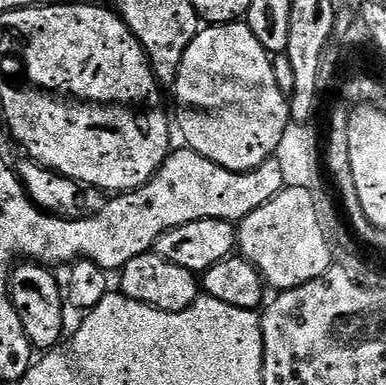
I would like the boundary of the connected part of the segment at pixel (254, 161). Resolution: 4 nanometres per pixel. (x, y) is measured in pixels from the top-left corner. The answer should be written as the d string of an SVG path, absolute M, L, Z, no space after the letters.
M245 22L216 24L200 30L193 38L193 42L189 42L189 46L185 50L179 72L175 75L173 91L175 91L175 100L179 103L178 131L179 128L183 131L183 136L187 139L184 140L186 147L191 148L197 154L201 154L205 158L217 162L221 167L228 168L234 172L252 172L254 168L260 168L266 160L270 160L276 155L278 143L281 142L282 135L285 134L286 126L289 123L289 100L288 97L283 96L281 90L278 88L277 78L274 77L272 57L263 49L261 42L257 42L257 38L253 38L253 30L249 30L249 26Z

